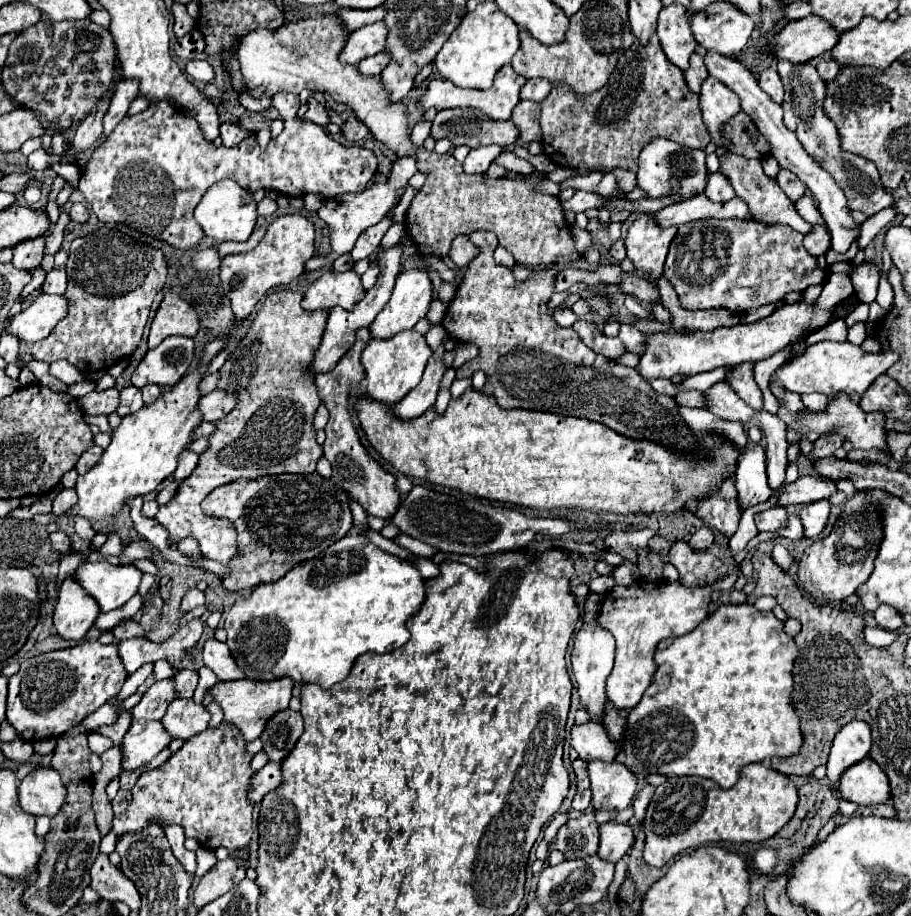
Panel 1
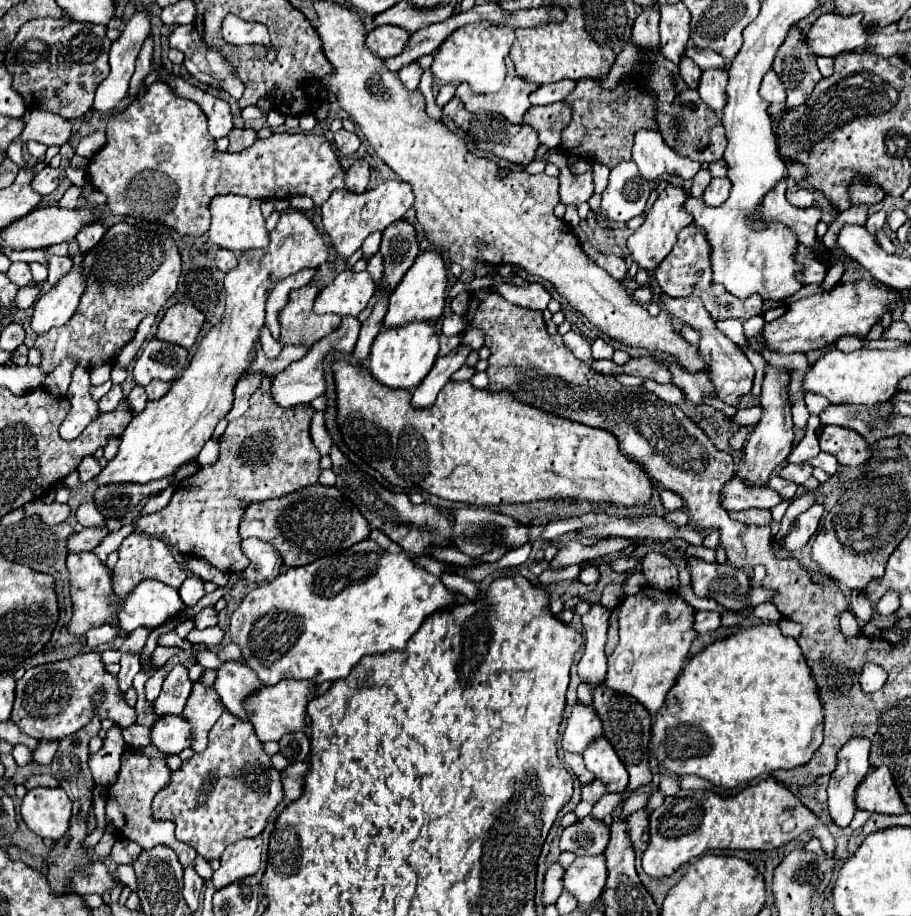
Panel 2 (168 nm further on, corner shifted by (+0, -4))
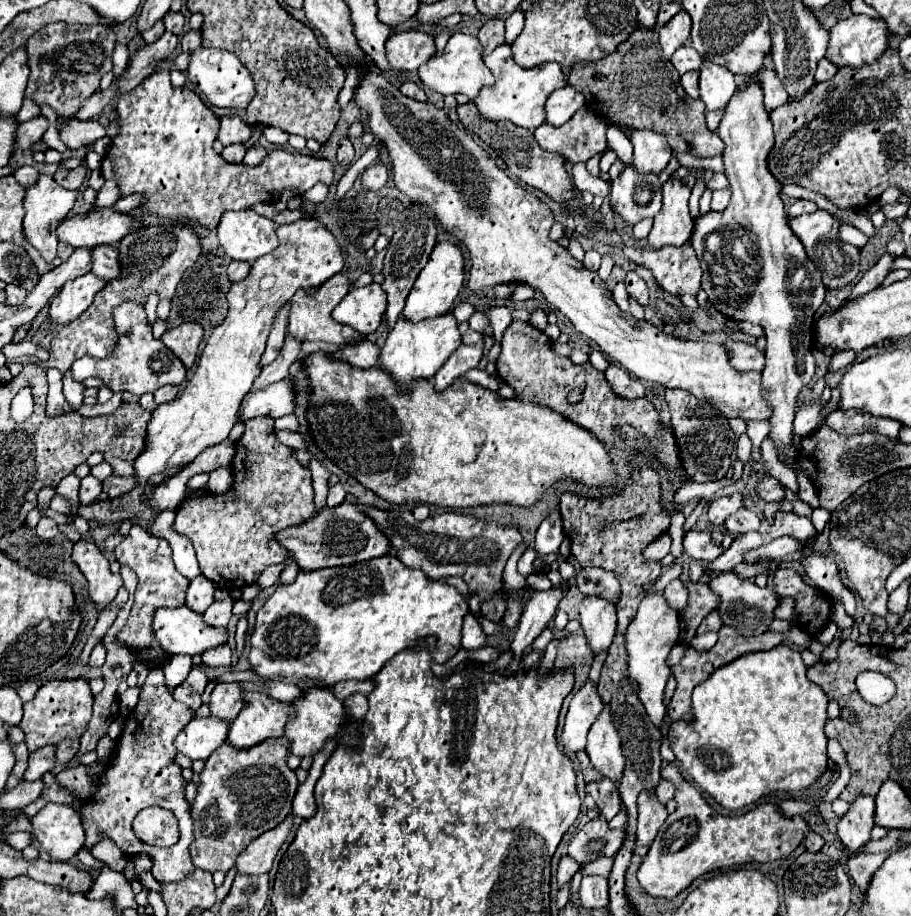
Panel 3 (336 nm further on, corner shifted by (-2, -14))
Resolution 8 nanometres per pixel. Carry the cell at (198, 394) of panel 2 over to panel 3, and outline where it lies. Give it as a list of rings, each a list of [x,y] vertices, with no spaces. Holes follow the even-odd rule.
[[[306,218],[306,220],[298,220],[294,224],[280,226],[278,238],[282,240],[282,244],[274,252],[258,258],[252,264],[250,274],[242,282],[232,282],[232,286],[228,290],[228,306],[230,306],[228,316],[224,318],[224,322],[220,326],[216,326],[212,330],[212,334],[206,342],[206,348],[200,356],[198,370],[192,376],[192,380],[188,382],[184,394],[168,404],[160,404],[152,412],[152,420],[148,422],[146,450],[134,462],[134,470],[136,470],[134,478],[140,484],[144,484],[156,472],[162,472],[166,468],[180,466],[180,464],[190,464],[204,448],[216,446],[228,438],[230,430],[238,422],[238,408],[240,408],[242,396],[246,396],[246,392],[252,390],[252,382],[260,374],[258,364],[260,364],[262,352],[266,348],[266,340],[268,340],[268,334],[270,334],[270,328],[272,328],[272,322],[274,322],[278,310],[286,302],[290,302],[290,298],[296,294],[298,288],[304,288],[304,290],[320,288],[328,278],[332,278],[334,274],[338,274],[344,268],[344,256],[342,256],[342,248],[338,244],[338,240],[334,238],[334,234],[330,230],[326,230],[314,218]]]

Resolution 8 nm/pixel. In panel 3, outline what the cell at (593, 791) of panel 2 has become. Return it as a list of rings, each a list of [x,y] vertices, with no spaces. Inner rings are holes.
[[[602,778],[600,782],[588,782],[586,784],[586,794],[590,794],[596,802],[596,806],[600,808],[602,816],[610,822],[616,814],[618,814],[618,804],[620,804],[620,796],[616,790],[616,782]]]

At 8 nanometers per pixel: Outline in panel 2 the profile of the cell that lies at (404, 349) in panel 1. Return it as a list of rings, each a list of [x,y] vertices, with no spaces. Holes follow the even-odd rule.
[[[412,322],[404,328],[382,330],[370,350],[370,374],[384,386],[394,390],[414,390],[424,376],[430,372],[438,356],[438,338],[434,324],[430,322]]]

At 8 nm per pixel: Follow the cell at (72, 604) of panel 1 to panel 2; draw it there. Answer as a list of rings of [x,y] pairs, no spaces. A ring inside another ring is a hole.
[[[84,552],[84,554],[68,554],[66,568],[70,574],[70,600],[72,600],[72,618],[68,624],[68,634],[84,636],[90,628],[110,622],[118,628],[117,637],[126,637],[128,633],[119,627],[119,622],[114,618],[114,608],[110,606],[114,592],[110,586],[110,574],[104,568],[104,564],[92,552]]]

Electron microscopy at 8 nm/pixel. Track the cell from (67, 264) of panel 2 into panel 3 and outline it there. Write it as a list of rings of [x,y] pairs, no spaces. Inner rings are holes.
[[[40,176],[38,184],[26,190],[26,216],[24,216],[24,232],[26,238],[30,240],[30,244],[34,244],[34,248],[38,248],[42,252],[42,256],[46,256],[46,260],[54,260],[56,254],[56,228],[62,220],[68,218],[70,210],[74,208],[78,200],[78,190],[66,190],[60,184],[56,184],[56,180],[52,176]]]

